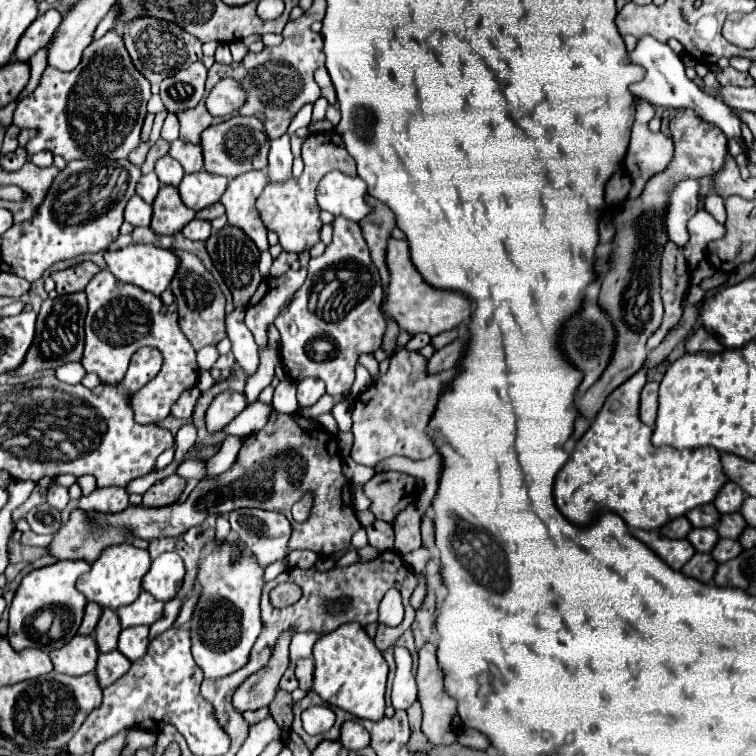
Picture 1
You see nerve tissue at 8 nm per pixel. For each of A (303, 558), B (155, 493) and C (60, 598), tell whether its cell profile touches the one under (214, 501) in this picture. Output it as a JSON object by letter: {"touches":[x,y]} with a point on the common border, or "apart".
{"A":{"touches":[305,549]},"B":{"touches":[160,506]},"C":{"touches":[75,559]}}

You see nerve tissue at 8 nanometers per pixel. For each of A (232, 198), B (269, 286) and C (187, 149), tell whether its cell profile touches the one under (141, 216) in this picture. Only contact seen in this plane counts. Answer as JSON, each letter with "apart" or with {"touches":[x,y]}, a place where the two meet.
{"A":"apart","B":"apart","C":"apart"}

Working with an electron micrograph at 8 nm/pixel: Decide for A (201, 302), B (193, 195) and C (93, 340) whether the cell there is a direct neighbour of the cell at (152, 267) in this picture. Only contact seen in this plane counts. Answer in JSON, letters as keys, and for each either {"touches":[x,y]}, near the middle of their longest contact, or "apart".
{"A":{"touches":[176,268]},"B":"apart","C":{"touches":[132,284]}}

